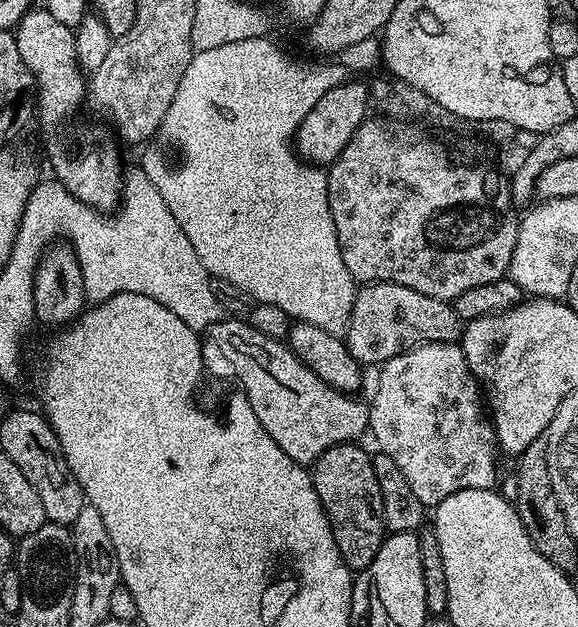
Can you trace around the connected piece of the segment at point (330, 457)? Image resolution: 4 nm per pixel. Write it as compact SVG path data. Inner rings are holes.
M347 443L328 447L328 451L316 458L312 466L316 495L320 495L336 547L352 571L361 571L370 566L388 533L382 521L382 496L380 483L376 483L374 462L371 454L366 454L360 446L358 443Z

